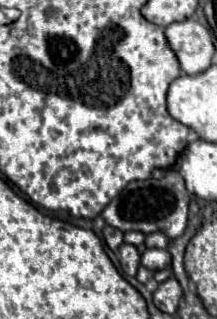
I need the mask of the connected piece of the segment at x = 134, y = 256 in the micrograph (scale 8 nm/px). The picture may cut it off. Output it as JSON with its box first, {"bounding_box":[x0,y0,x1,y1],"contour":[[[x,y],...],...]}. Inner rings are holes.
{"bounding_box":[117,243,139,275],"contour":[[[123,243],[119,249],[117,249],[117,257],[119,257],[119,263],[121,263],[121,269],[127,273],[127,275],[135,275],[137,269],[139,269],[139,251],[135,245],[127,245]]]}

